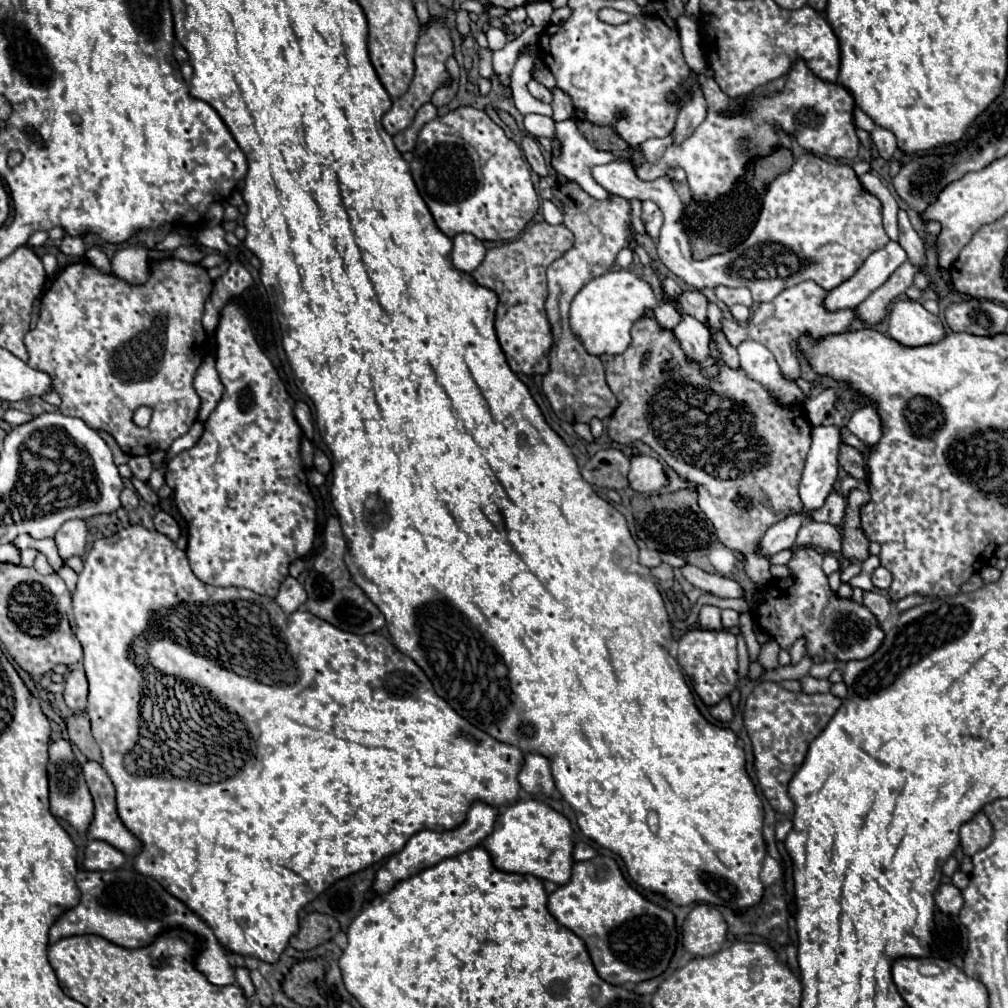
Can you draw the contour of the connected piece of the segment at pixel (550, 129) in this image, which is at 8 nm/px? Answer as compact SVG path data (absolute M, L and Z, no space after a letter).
M526 114L524 126L534 138L554 138L554 120L540 114Z

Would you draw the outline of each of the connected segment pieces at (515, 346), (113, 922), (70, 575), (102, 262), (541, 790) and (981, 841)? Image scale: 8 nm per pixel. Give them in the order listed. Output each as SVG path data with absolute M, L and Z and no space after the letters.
M536 222L530 224L514 242L490 248L482 264L472 272L476 282L498 294L496 334L506 358L512 358L524 374L548 372L548 344L552 344L552 334L544 314L544 300L548 296L546 268L570 250L572 242L574 236L564 224L552 226L548 222Z
M80 870L76 876L76 884L82 892L80 904L64 912L58 918L58 922L52 926L50 944L64 938L64 932L72 932L72 936L96 934L124 948L140 948L148 946L162 930L180 926L204 938L204 948L196 958L198 970L204 972L208 980L216 986L226 986L236 982L228 956L224 948L218 944L212 928L200 916L196 916L184 902L180 902L168 890L164 890L154 878L142 876L136 870L114 870L114 872Z
M66 564L58 570L58 576L66 582L66 586L68 586L68 590L72 592L74 588L76 588L76 580L78 580L78 574L72 570L72 568L68 568Z
M90 248L90 250L86 252L86 260L88 260L94 268L98 268L100 272L110 274L110 260L108 260L108 258L106 258L106 254L104 254L104 252L100 252L98 248Z
M526 754L518 780L528 794L552 796L556 788L552 772L550 772L550 762L540 754Z
M978 812L972 820L964 822L960 828L960 846L966 856L974 856L978 850L988 846L992 840L992 826L984 812Z

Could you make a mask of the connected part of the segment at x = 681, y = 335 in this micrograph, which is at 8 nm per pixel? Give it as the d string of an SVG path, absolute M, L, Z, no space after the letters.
M682 312L682 322L674 328L676 338L680 340L682 350L686 356L696 362L706 378L716 378L718 376L718 360L710 356L710 330L706 324L694 320L686 312Z

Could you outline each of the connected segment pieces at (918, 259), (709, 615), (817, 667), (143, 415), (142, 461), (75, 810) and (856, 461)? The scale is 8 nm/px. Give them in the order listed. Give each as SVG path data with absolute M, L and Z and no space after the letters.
M898 210L898 226L900 226L900 246L906 250L908 260L916 262L918 266L926 264L926 248L924 248L924 240L918 236L918 232L912 228L906 210Z
M702 606L700 624L702 624L702 628L708 628L708 630L722 630L720 610L716 606Z
M826 660L826 662L814 662L810 668L810 676L814 678L828 678L832 670L840 668L840 664L836 660Z
M141 406L138 408L133 415L133 421L140 427L145 427L149 424L152 416L152 409L147 406Z
M130 456L128 466L132 470L132 476L138 478L138 480L142 480L142 482L146 482L148 476L150 476L150 472L154 470L154 466L152 466L152 462L150 462L148 456Z
M64 738L52 740L48 746L48 780L50 780L50 812L56 818L68 820L80 834L86 834L94 818L94 804L82 776L82 766L72 752L72 744Z
M840 444L840 454L838 454L838 462L840 466L854 478L858 480L866 480L866 470L864 470L864 456L848 446L848 444Z

